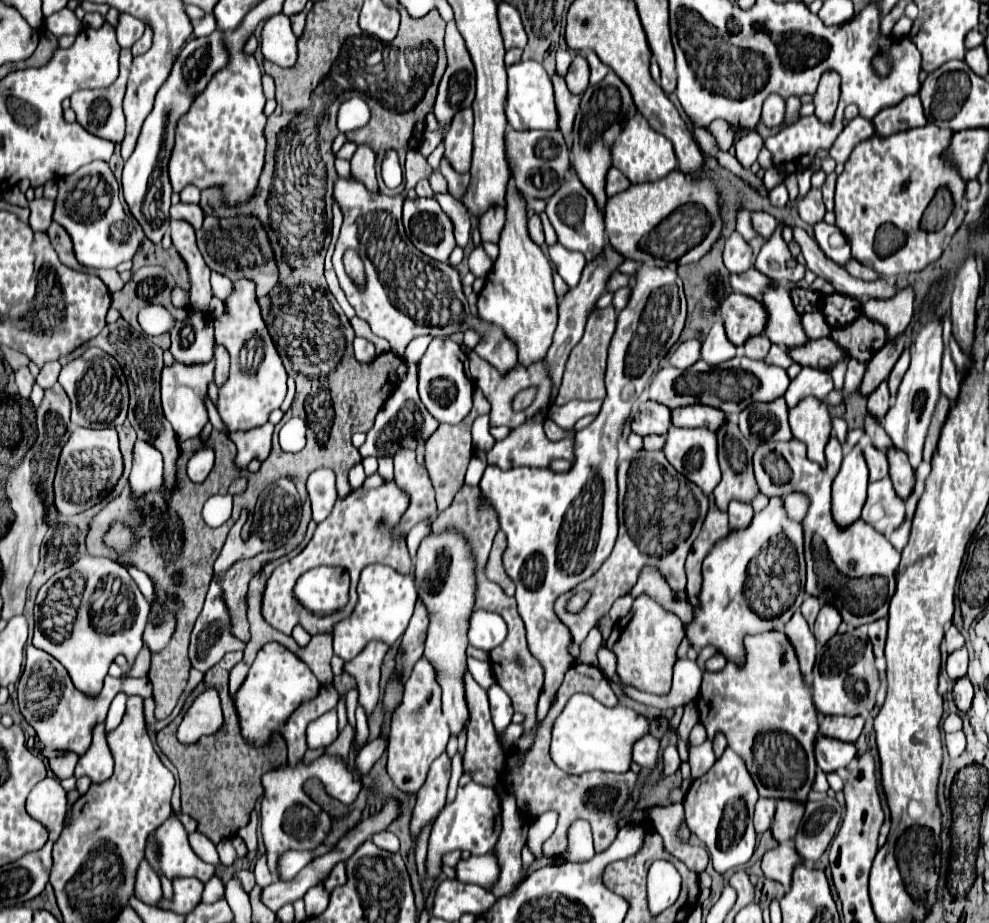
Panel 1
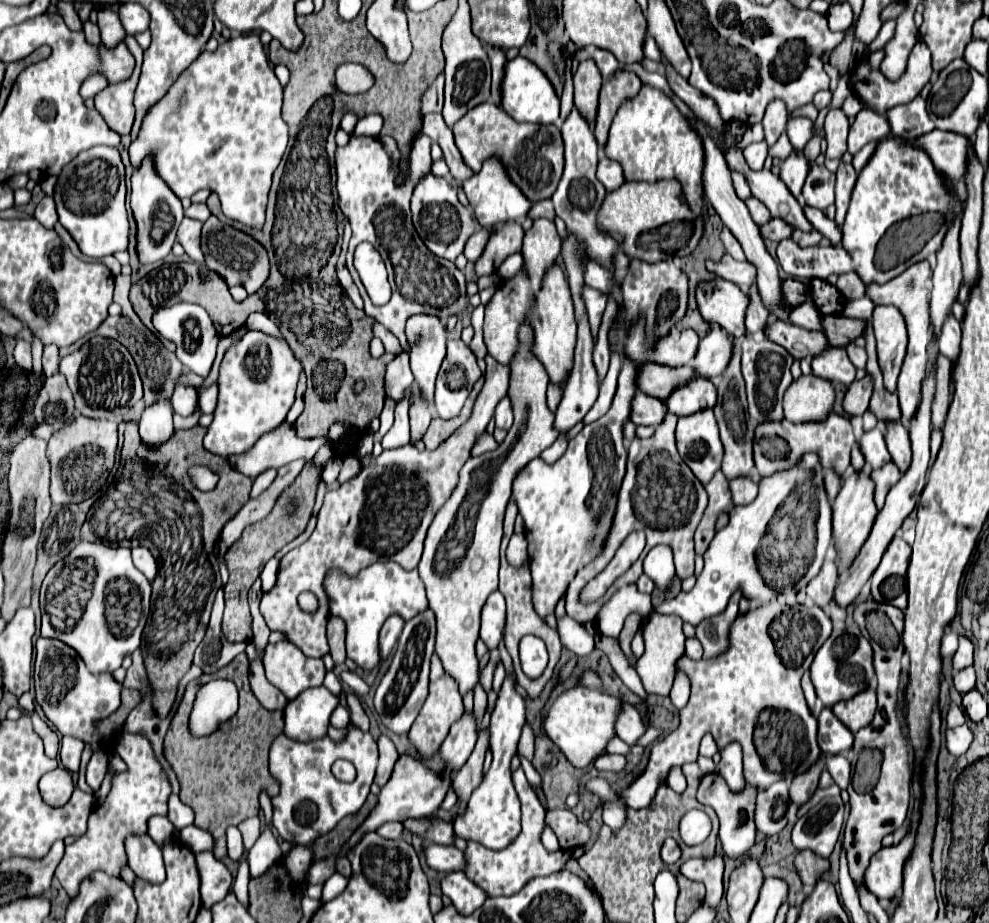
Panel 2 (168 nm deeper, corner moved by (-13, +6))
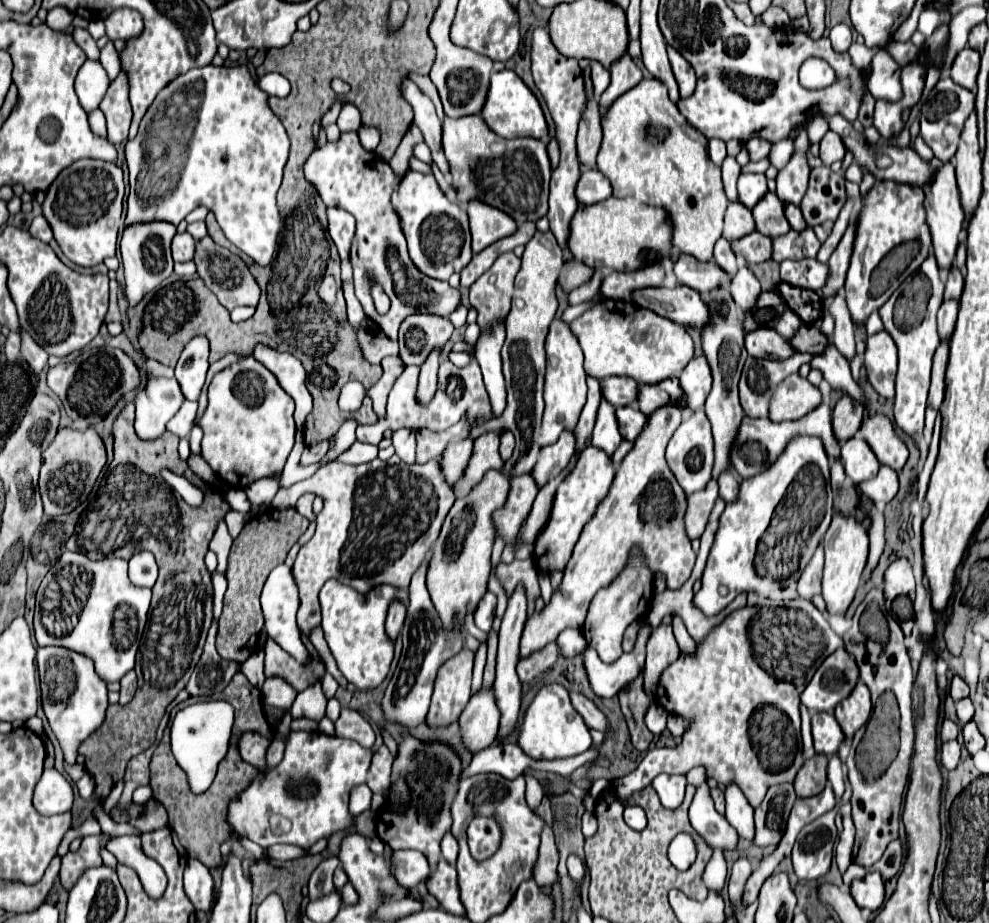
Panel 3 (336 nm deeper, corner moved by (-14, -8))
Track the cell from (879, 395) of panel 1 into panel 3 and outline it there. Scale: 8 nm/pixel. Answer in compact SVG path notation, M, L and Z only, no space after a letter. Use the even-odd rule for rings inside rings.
M881 330L867 338L865 368L867 368L871 386L879 392L879 396L893 400L895 398L895 374L897 374L897 350L887 330Z

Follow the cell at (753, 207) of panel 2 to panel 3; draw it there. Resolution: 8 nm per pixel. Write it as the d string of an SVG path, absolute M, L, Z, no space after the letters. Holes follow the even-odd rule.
M729 204L725 212L725 228L723 236L727 240L739 240L755 230L755 220L751 218L751 210L743 204Z

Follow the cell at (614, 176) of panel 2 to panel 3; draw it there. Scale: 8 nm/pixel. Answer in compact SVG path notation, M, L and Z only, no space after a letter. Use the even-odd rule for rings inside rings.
M585 170L577 182L575 196L583 204L597 204L611 196L611 182L599 174L599 170Z

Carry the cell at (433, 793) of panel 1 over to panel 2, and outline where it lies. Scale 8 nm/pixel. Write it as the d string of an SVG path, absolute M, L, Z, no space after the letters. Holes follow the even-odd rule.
M464 712L458 722L452 724L444 744L442 744L442 758L444 764L452 770L458 772L470 752L474 750L474 744L478 740L478 724L476 724L476 714L474 712Z

